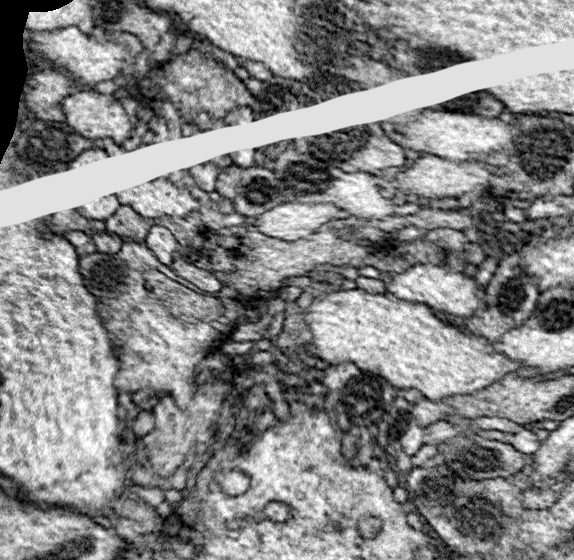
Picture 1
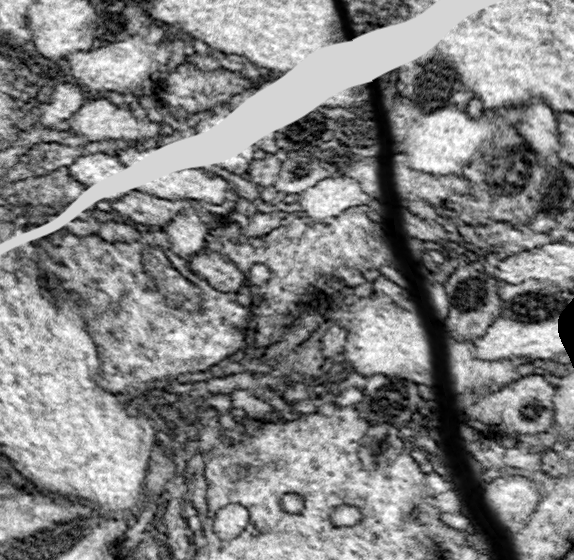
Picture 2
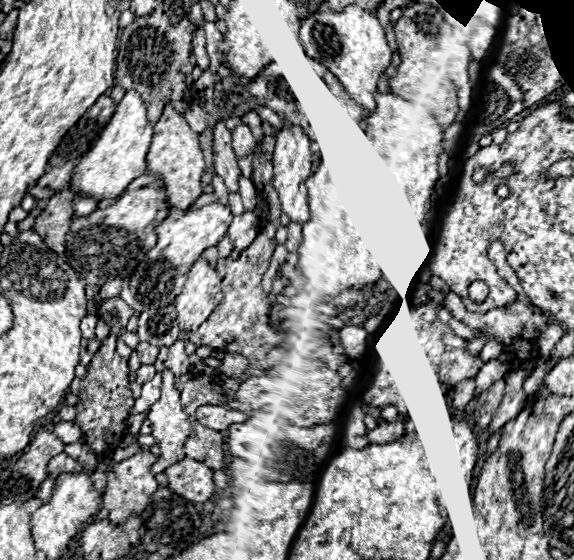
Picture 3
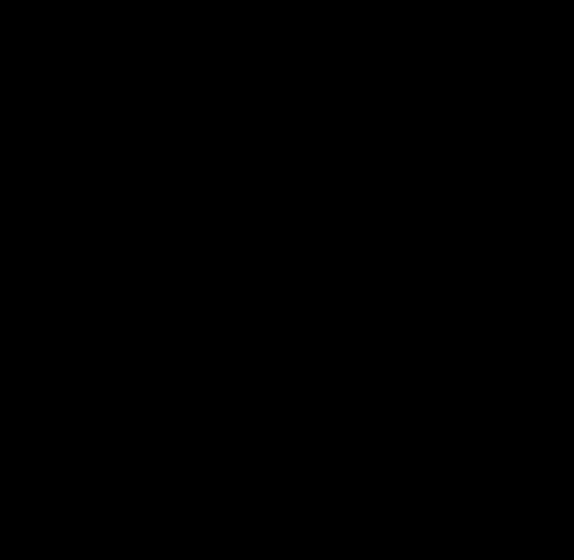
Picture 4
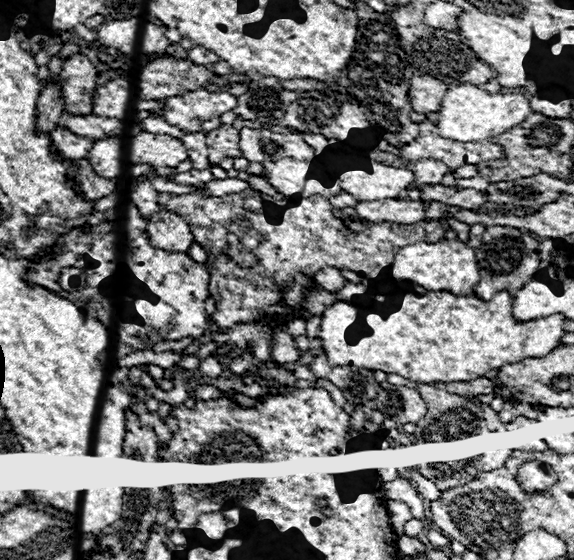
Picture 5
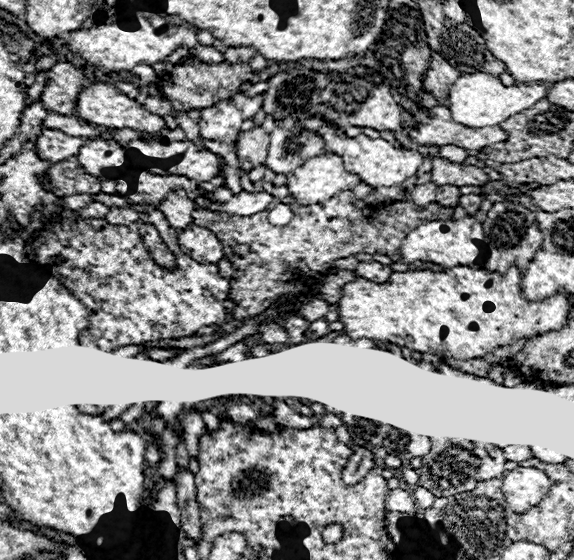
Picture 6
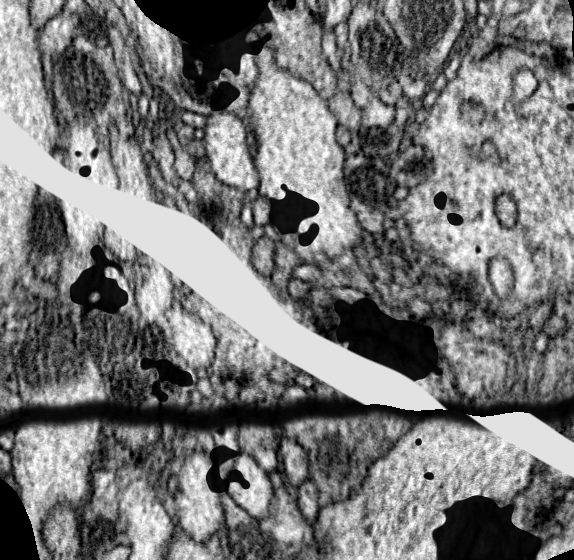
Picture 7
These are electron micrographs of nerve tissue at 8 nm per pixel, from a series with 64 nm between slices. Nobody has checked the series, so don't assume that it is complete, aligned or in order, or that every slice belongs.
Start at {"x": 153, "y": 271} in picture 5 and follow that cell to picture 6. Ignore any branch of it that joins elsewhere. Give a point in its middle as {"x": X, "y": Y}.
{"x": 134, "y": 302}

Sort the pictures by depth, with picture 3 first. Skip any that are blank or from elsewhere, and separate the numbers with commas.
3, 1, 7, 2, 6, 5

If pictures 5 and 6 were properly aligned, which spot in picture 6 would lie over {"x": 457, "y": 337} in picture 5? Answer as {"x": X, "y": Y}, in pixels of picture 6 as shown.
{"x": 476, "y": 313}

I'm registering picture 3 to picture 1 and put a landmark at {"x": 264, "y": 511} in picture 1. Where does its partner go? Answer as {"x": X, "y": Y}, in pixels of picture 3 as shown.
{"x": 498, "y": 261}

